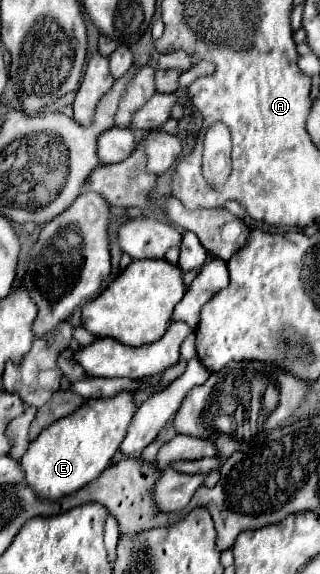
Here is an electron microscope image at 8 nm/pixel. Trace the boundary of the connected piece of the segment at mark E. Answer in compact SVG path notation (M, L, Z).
M121 392L107 400L85 402L73 414L47 426L47 430L31 442L27 454L23 454L19 462L25 472L25 482L35 490L35 494L39 494L39 498L47 500L59 500L91 484L101 470L111 464L113 454L119 450L119 444L127 434L135 408L133 394Z

